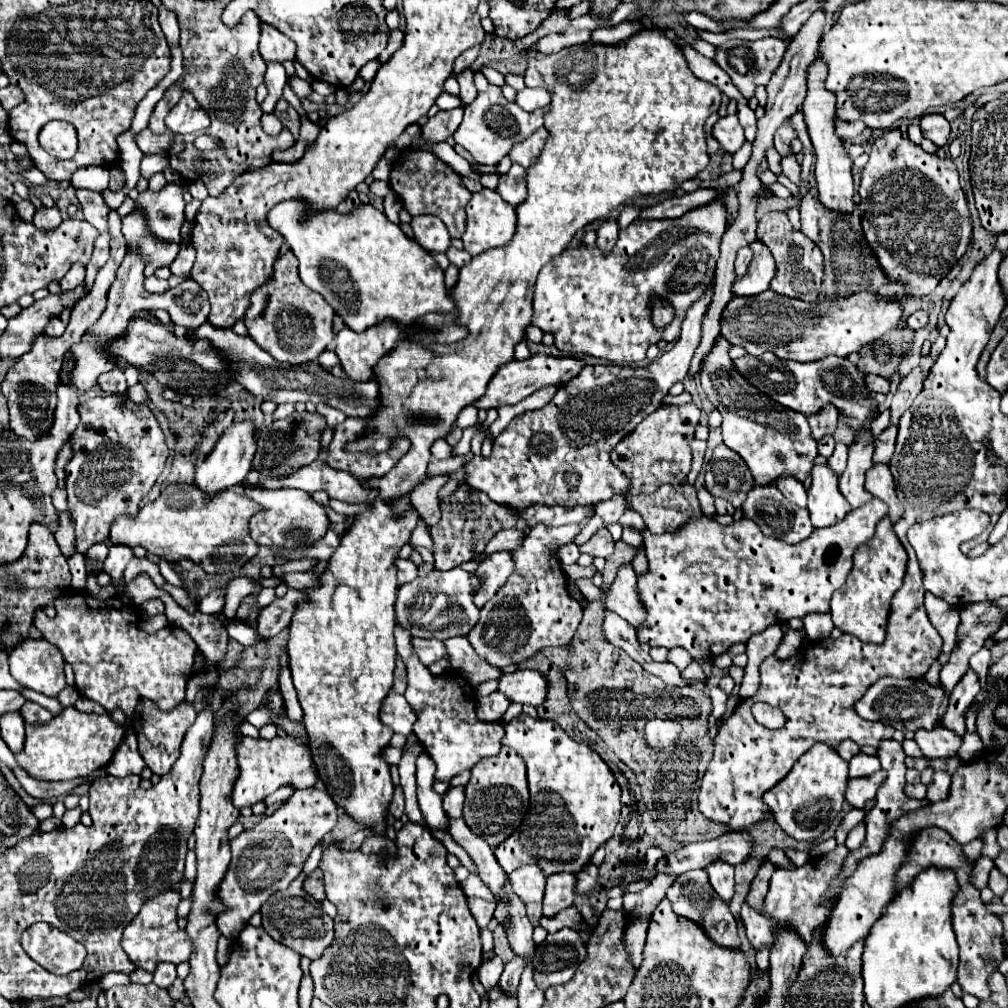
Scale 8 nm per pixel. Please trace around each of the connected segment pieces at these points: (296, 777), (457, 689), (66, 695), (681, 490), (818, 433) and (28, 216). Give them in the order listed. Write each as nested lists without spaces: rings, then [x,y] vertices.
[[[295,735],[287,737],[273,737],[273,739],[251,739],[241,737],[235,745],[237,749],[237,765],[239,765],[239,777],[233,785],[233,805],[237,809],[251,807],[259,801],[263,801],[267,795],[277,791],[283,785],[291,785],[293,789],[309,789],[317,783],[317,769],[313,765],[313,759],[309,755],[307,743]]]
[[[395,625],[395,639],[397,639],[397,653],[407,665],[407,691],[405,699],[417,713],[417,723],[413,733],[431,755],[437,765],[435,779],[437,781],[451,781],[465,769],[471,769],[483,757],[493,757],[501,749],[503,739],[503,725],[499,723],[483,723],[475,713],[475,689],[461,679],[459,675],[445,675],[435,677],[429,669],[419,661],[413,651],[411,635],[403,631],[403,627]]]
[[[65,687],[61,693],[59,693],[59,703],[63,705],[63,707],[67,707],[67,705],[73,705],[75,701],[77,701],[77,697],[79,697],[79,693],[77,693],[77,689],[75,687]]]
[[[689,483],[663,485],[653,495],[625,495],[629,509],[637,511],[651,533],[675,531],[675,527],[687,523],[687,519],[701,517],[697,491]]]
[[[825,407],[819,415],[811,415],[809,419],[811,437],[819,441],[825,435],[833,435],[833,431],[837,429],[837,419],[839,419],[839,413],[835,411],[835,407]]]
[[[13,195],[13,197],[11,197],[11,201],[15,203],[19,217],[21,217],[25,223],[31,223],[31,219],[33,219],[33,215],[35,215],[35,207],[33,207],[33,203],[31,203],[31,201],[21,199],[19,195]]]

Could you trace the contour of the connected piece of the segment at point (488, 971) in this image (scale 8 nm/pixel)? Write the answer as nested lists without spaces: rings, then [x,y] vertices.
[[[497,955],[491,961],[483,961],[481,967],[479,967],[479,971],[477,971],[477,975],[479,975],[479,979],[481,979],[481,983],[483,983],[483,987],[487,991],[497,985],[501,973],[503,973],[503,961]]]

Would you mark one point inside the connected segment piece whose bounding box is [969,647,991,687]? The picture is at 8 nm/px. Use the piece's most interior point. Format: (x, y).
(979, 662)

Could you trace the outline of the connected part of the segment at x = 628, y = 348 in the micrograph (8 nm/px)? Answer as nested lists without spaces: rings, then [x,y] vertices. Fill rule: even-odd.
[[[709,203],[707,207],[689,211],[679,219],[635,219],[627,229],[621,229],[615,247],[607,255],[601,253],[597,245],[569,247],[541,269],[535,285],[531,323],[545,333],[553,333],[555,347],[563,353],[599,357],[620,366],[637,365],[645,359],[649,345],[679,339],[687,307],[703,295],[703,287],[707,287],[711,275],[715,275],[719,243],[725,227],[727,217],[723,203]],[[655,297],[667,299],[675,307],[673,321],[663,329],[655,329],[651,321],[651,303]]]

